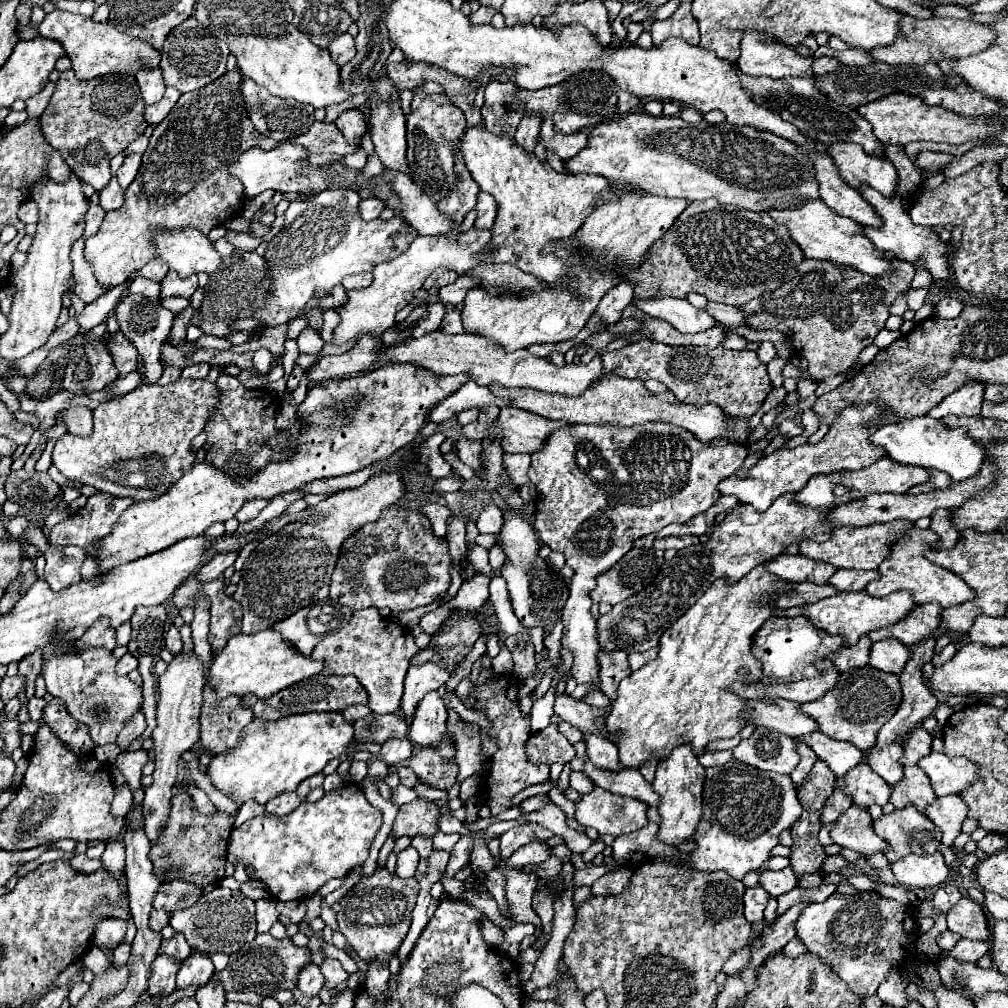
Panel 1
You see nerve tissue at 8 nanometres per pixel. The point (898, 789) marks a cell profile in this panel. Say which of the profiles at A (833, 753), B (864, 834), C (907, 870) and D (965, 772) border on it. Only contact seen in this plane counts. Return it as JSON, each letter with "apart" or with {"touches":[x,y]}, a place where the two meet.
{"A":"apart","B":"apart","C":"apart","D":{"touches":[927,778]}}

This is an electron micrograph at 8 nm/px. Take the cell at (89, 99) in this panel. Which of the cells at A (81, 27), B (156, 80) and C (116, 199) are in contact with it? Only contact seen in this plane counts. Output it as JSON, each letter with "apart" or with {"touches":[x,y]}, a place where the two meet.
{"A":{"touches":[100,75]},"B":{"touches":[139,89]},"C":{"touches":[106,184]}}

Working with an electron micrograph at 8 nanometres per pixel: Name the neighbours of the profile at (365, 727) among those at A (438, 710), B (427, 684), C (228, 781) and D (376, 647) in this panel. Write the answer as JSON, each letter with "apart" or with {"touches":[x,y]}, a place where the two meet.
{"A":{"touches":[408,729]},"B":{"touches":[403,717]},"C":{"touches":[352,730]},"D":{"touches":[384,713]}}

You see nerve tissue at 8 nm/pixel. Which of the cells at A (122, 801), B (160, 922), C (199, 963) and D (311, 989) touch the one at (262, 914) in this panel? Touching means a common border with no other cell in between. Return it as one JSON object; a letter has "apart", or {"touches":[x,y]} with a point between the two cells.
{"A":"apart","B":"apart","C":"apart","D":"apart"}

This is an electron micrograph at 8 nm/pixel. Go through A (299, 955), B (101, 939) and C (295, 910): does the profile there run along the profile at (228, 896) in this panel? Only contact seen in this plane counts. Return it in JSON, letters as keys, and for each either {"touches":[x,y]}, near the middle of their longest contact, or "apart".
{"A":{"touches":[244,944]},"B":"apart","C":"apart"}

